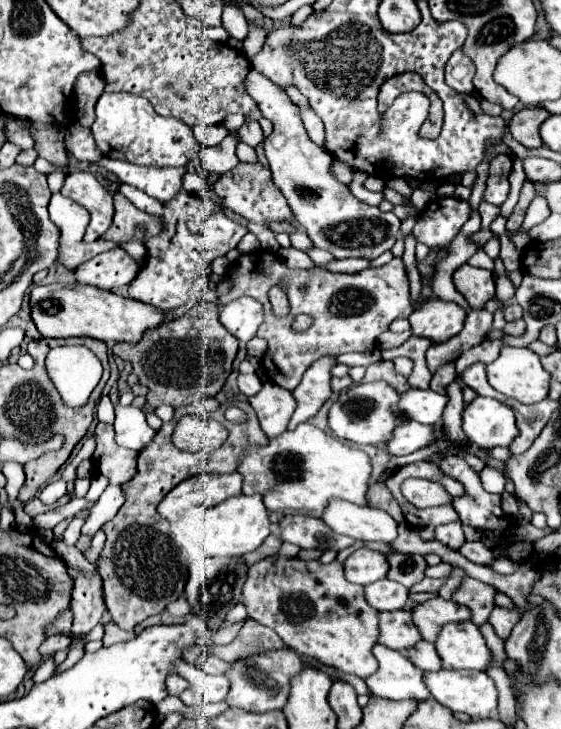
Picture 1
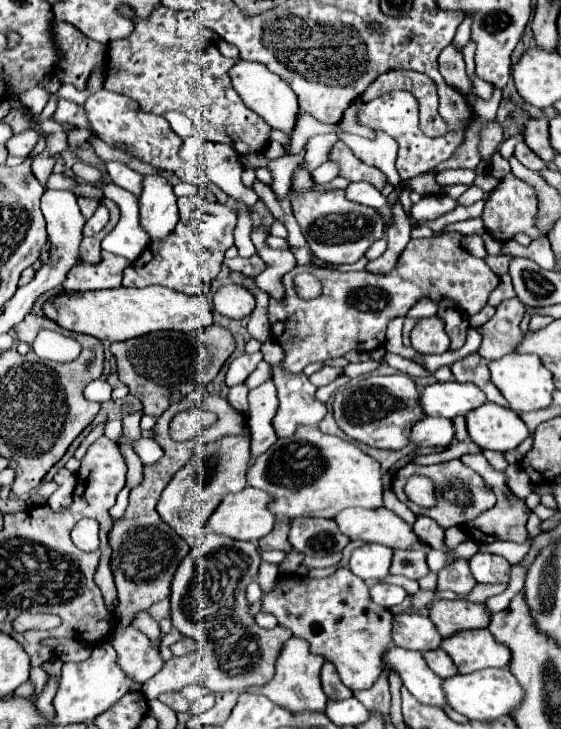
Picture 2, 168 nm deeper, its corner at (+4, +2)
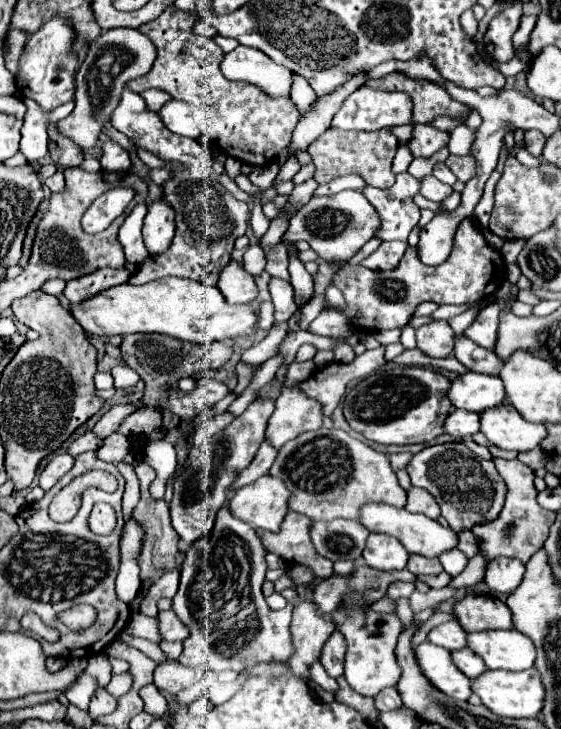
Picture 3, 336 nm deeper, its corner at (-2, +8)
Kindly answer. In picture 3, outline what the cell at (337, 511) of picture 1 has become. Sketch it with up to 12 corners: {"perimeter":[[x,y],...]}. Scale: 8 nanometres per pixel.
{"perimeter":[[389,504],[361,506],[369,532],[431,558],[457,546],[437,520]]}

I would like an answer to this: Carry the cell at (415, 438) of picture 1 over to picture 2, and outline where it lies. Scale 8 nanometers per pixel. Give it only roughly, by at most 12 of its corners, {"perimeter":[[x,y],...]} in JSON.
{"perimeter":[[423,418],[411,432],[419,446],[449,446],[449,418]]}

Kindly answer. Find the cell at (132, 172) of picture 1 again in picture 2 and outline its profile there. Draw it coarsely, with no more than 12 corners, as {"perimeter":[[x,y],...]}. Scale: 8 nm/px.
{"perimeter":[[145,176],[139,224],[149,242],[167,238],[179,222],[173,186]]}

